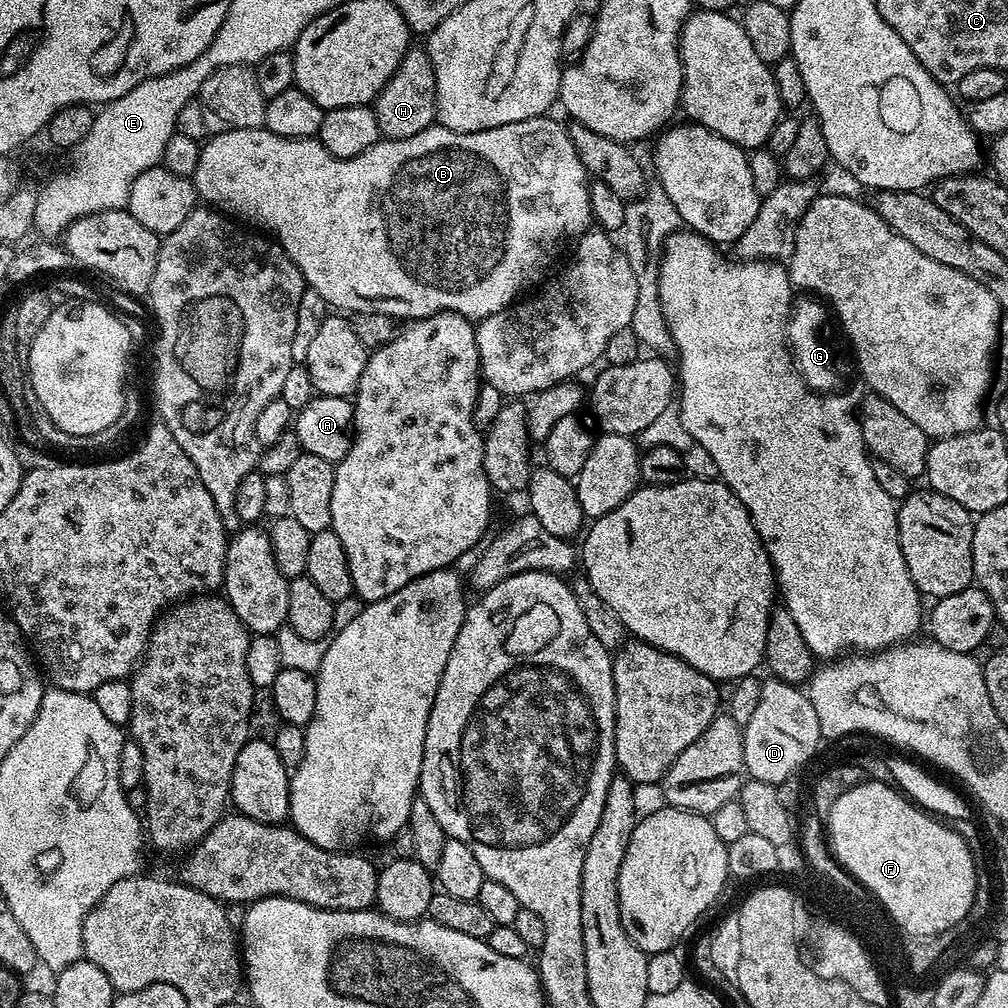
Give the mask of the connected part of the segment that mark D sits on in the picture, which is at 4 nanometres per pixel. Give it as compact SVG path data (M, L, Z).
M775 678L765 679L760 686L760 697L758 698L758 706L754 706L754 714L750 714L750 722L746 722L742 726L744 734L744 770L751 779L758 782L770 782L771 784L780 786L783 785L783 780L788 780L816 751L819 750L820 744L822 745L822 737L820 735L820 727L818 726L818 714L814 714L814 706L810 702L807 691L801 690L795 684L787 684L785 680L777 680Z

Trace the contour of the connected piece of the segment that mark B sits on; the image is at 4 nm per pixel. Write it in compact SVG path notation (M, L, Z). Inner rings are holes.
M548 114L535 116L526 122L510 122L506 126L498 126L497 128L482 130L481 132L455 132L449 128L431 126L422 130L421 133L414 134L413 137L402 138L401 141L381 138L374 146L370 146L370 150L362 150L362 154L358 154L354 158L334 158L330 154L330 150L326 150L326 146L320 144L319 139L299 140L298 138L282 138L266 127L251 128L250 130L226 130L225 132L209 135L207 137L209 140L207 141L205 139L203 143L201 143L198 170L194 177L196 195L205 205L211 206L225 214L231 213L233 217L239 218L241 221L261 220L261 222L269 228L267 231L271 233L276 243L284 247L285 254L298 265L300 272L304 275L305 285L314 289L318 294L322 294L322 298L326 303L341 313L355 314L358 312L373 312L374 314L386 314L400 322L407 322L409 320L421 320L422 318L433 316L439 312L457 312L459 316L465 316L470 321L479 322L490 314L498 314L503 308L509 307L509 305L521 295L521 293L519 294L520 287L522 287L523 284L530 283L531 280L539 274L540 267L543 266L544 259L547 258L548 252L555 250L556 240L564 240L567 236L579 238L583 236L585 232L589 231L590 225L593 223L591 194L589 192L589 174L578 158L578 150L574 150L574 142L570 142L567 127L565 127L563 123L560 125L558 121L551 120L550 117L551 115Z

